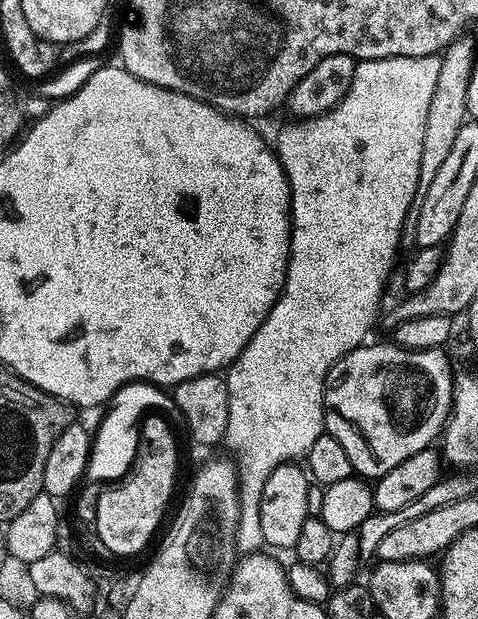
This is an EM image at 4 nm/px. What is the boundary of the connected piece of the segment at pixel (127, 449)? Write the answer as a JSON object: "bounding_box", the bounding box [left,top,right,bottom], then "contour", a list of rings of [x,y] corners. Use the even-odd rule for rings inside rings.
{"bounding_box":[88,383,171,483],"contour":[[[130,383],[117,390],[111,404],[104,410],[106,413],[105,418],[101,421],[101,426],[95,429],[93,449],[89,452],[88,480],[93,483],[120,481],[133,468],[137,460],[139,426],[143,418],[150,411],[161,411],[161,408],[171,406],[170,394],[164,388],[152,383]]]}

